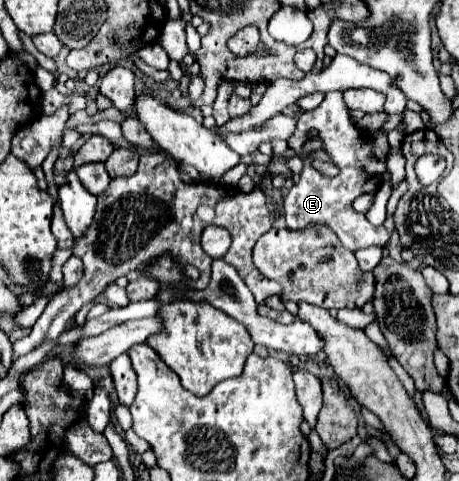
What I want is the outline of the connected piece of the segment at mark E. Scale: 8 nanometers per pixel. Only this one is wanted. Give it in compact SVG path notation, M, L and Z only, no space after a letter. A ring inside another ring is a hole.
M340 91L326 93L320 107L300 115L296 133L288 139L290 149L294 149L296 153L302 149L308 129L316 129L320 133L320 139L324 141L324 149L330 153L330 157L336 163L336 167L340 169L340 173L336 177L326 179L316 169L312 169L312 165L306 161L300 181L284 197L284 217L286 217L288 229L306 229L306 225L326 225L328 229L332 229L338 235L342 245L350 251L370 247L372 243L380 245L380 247L386 245L390 235L384 229L384 225L374 227L368 223L368 219L364 215L360 215L352 209L352 201L356 199L356 195L370 193L380 187L382 175L386 171L386 163L378 163L372 157L370 139L364 139L360 135L360 131L350 123L350 109L346 109L346 103L342 101ZM372 229L376 229L374 239L372 239Z

